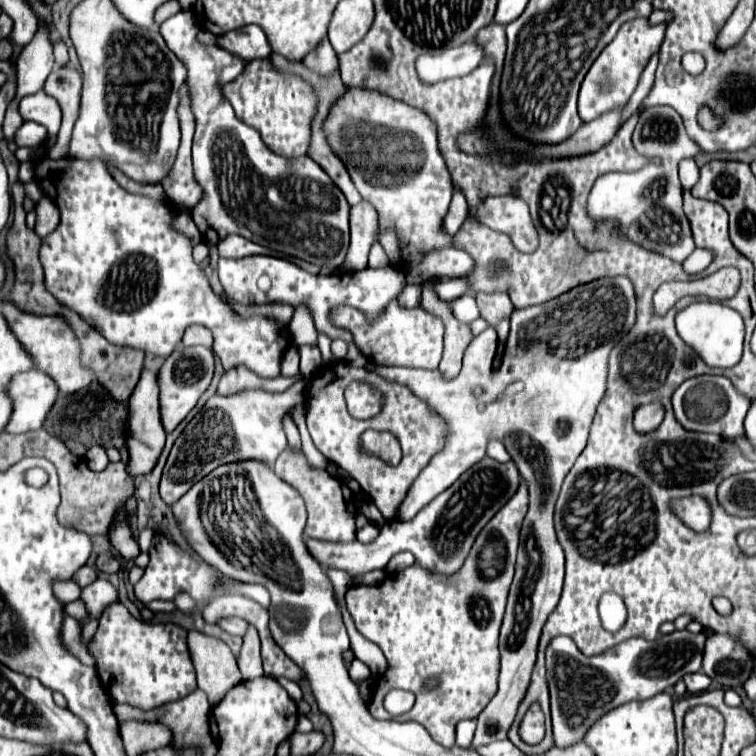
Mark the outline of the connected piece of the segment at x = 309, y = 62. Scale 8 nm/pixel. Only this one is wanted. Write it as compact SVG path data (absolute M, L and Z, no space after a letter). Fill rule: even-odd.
M323 39L321 45L315 51L311 51L311 55L303 59L303 65L309 71L315 71L317 75L331 75L333 71L337 71L337 55L329 39Z

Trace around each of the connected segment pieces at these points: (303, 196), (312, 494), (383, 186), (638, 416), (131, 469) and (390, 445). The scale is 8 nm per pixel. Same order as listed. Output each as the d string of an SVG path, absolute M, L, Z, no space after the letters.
M179 11L177 15L173 15L161 25L161 35L167 47L187 67L185 87L189 93L191 111L195 115L195 137L193 137L193 155L191 155L193 175L199 187L203 189L201 201L195 205L195 211L191 211L191 217L197 229L203 235L207 235L205 237L207 241L215 245L223 241L227 235L235 233L253 243L279 251L283 255L299 257L319 267L325 265L325 267L337 269L343 263L349 249L349 205L343 193L339 191L339 187L335 187L329 175L311 157L287 159L271 153L271 149L261 141L259 131L255 131L253 127L245 125L235 117L231 103L223 99L221 85L233 81L243 71L245 63L231 53L227 55L227 51L223 51L221 47L201 45L197 41L197 33L199 33L199 25L195 21L195 15L189 11Z
M287 447L283 455L279 455L273 471L277 477L293 485L305 499L309 515L304 529L305 538L343 543L351 543L351 539L355 539L355 499L341 479L333 477L325 469L313 469L307 463L305 453L293 447Z
M345 87L345 93L331 105L329 115L323 123L323 131L327 135L329 147L343 159L351 181L355 183L357 191L365 201L369 201L379 213L379 227L381 233L393 225L399 233L399 247L401 259L405 263L417 263L423 255L451 247L453 235L441 231L443 217L449 209L449 201L453 195L453 185L449 177L449 169L439 153L437 147L437 129L435 123L421 111L413 109L407 103L395 101L379 91L367 91L363 87Z
M649 403L649 405L643 405L635 411L635 419L633 419L633 425L635 425L635 431L641 433L641 421L645 421L645 433L651 429L655 431L659 427L663 419L663 407L661 403Z
M143 369L143 375L135 387L135 391L129 397L129 421L127 421L127 453L129 453L129 463L127 463L127 475L131 479L139 475L147 475L153 471L163 445L165 445L165 431L161 425L159 417L159 387L157 387L157 373Z
M365 431L361 435L361 441L363 441L365 451L377 453L381 459L385 459L392 466L398 465L401 461L402 451L395 435L387 431Z

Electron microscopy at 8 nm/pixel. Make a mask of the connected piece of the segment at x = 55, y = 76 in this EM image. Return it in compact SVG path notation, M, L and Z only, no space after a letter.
M63 65L47 77L43 91L47 95L55 97L61 105L61 111L63 111L63 125L61 125L61 131L57 133L57 141L51 149L47 149L47 155L51 159L61 159L67 155L71 129L75 125L75 119L79 117L81 75L71 65Z

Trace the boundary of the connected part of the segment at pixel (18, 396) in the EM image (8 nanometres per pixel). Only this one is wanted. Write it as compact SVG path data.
M31 369L15 375L11 387L7 387L11 399L15 399L15 411L5 427L5 433L27 433L43 427L43 421L57 399L57 387L49 375Z

